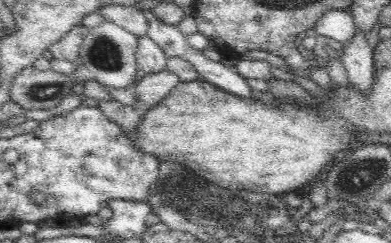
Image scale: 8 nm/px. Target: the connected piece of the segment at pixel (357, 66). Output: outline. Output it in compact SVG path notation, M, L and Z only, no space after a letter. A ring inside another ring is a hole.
M354 29L354 36L342 44L339 58L345 64L349 82L359 90L368 90L372 86L372 49L365 34Z

